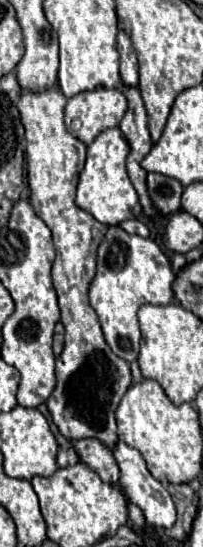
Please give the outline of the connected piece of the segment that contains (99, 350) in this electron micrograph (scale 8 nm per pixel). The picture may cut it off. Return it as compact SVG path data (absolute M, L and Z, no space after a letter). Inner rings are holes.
M53 85L45 91L23 91L17 101L17 109L21 113L21 123L25 127L25 139L27 139L25 155L27 155L27 183L29 183L29 191L31 191L31 205L35 209L37 217L41 217L45 221L45 225L51 229L55 251L57 251L55 261L53 261L53 285L57 289L57 299L59 299L59 307L61 307L61 323L65 327L65 347L63 347L63 353L57 359L57 367L55 367L57 385L55 385L51 397L47 399L47 407L53 417L53 423L59 427L59 431L67 439L77 441L83 437L97 437L109 449L113 449L113 445L117 443L115 409L117 409L121 397L125 395L127 387L131 385L131 371L129 371L127 361L119 359L107 347L99 319L87 299L89 285L95 275L97 245L101 243L107 227L103 223L99 223L91 213L85 213L83 209L79 209L75 205L75 189L79 183L79 171L83 169L83 163L85 163L87 147L65 129L65 123L63 123L65 105L67 105L67 97L59 91L57 85Z

